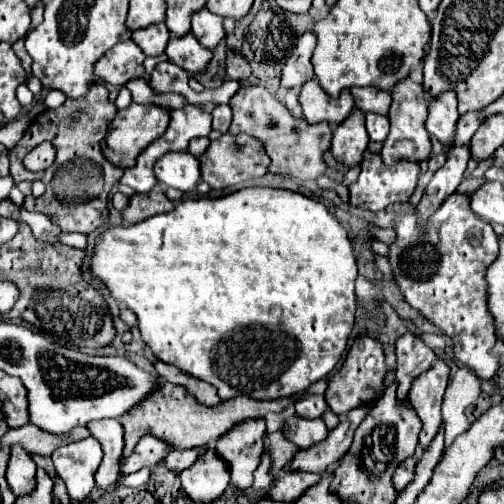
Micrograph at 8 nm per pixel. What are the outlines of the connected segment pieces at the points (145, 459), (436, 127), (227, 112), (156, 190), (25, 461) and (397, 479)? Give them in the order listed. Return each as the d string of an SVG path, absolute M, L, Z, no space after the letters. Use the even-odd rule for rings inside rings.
M145 435L141 437L141 441L135 445L133 453L129 457L121 457L119 459L119 473L121 475L129 475L133 471L139 471L141 467L151 467L151 465L159 465L165 459L169 445L165 445L163 441L157 441L157 437L153 435Z
M445 91L429 99L429 115L427 115L425 127L441 143L451 145L457 119L459 119L459 113L457 113L457 93L455 91Z
M217 105L213 109L213 129L227 133L229 125L231 125L231 107L229 105Z
M157 183L149 193L137 193L129 197L129 205L121 211L125 223L139 223L157 213L171 211L175 203L165 195L163 187Z
M11 449L7 467L7 483L15 497L23 497L35 491L35 463L23 449Z
M417 449L417 453L415 453L413 457L407 457L407 459L395 469L395 473L393 473L393 487L395 487L397 491L401 491L401 489L413 479L413 469L415 469L415 463L417 463L417 457L421 455L421 451L423 451L423 449Z

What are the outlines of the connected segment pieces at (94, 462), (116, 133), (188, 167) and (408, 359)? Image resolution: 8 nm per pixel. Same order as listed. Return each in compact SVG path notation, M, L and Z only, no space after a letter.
M87 437L77 443L67 443L51 455L55 473L65 481L67 493L75 501L83 501L95 487L95 473L103 461L101 443Z
M131 103L127 109L119 109L113 123L109 125L107 137L101 143L105 157L119 167L131 167L135 163L137 155L151 141L161 137L161 133L165 133L165 127L169 125L169 119L171 119L171 107L159 107L159 105L153 105L153 103L147 103L147 105Z
M171 151L157 159L153 165L155 177L163 187L173 187L183 193L189 193L195 189L195 185L201 179L199 173L199 161L195 155L187 151Z
M405 333L397 339L397 397L403 401L409 393L411 381L427 371L437 359L435 353L413 333Z

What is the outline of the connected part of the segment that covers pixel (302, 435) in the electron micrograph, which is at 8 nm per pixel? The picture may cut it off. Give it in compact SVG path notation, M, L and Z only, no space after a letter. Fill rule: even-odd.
M291 415L283 421L283 433L291 443L305 449L313 443L323 441L329 431L327 431L321 417L319 419L305 419L299 415Z

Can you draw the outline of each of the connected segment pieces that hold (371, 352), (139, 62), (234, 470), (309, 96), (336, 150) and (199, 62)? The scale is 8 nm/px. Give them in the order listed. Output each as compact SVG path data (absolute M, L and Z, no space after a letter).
M361 333L353 341L353 345L351 345L347 357L345 357L343 367L335 375L329 377L329 387L325 391L327 405L331 407L333 413L345 415L345 413L349 413L351 409L355 409L359 405L375 401L383 393L383 377L385 377L385 373L387 373L387 367L385 367L385 357L383 357L381 343L377 339L367 337L365 333Z
M121 41L111 47L105 57L95 63L95 75L111 85L125 85L133 77L145 77L143 71L145 53L131 41Z
M249 419L249 421L241 421L239 425L235 425L233 429L229 429L225 435L221 435L215 443L217 453L223 457L223 461L229 465L229 473L231 473L231 485L237 489L247 489L253 483L253 471L259 467L261 463L261 455L265 453L265 419Z
M315 79L307 81L299 93L299 103L303 107L303 117L307 123L319 123L319 121L329 121L329 123L341 123L353 109L353 97L349 89L343 89L337 99L329 97L321 85L317 85Z
M355 109L341 125L335 127L331 153L337 161L353 167L361 163L367 143L369 143L369 137L365 129L365 115L359 109Z
M187 33L185 37L171 37L165 55L171 63L179 65L181 69L189 71L189 73L203 73L209 59L211 59L211 51L207 47L203 47L193 33Z

